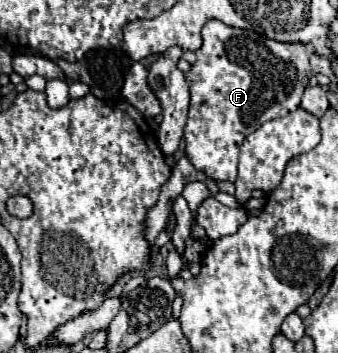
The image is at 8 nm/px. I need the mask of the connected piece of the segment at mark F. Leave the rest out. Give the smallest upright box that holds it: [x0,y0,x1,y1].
[184,18,312,182]

